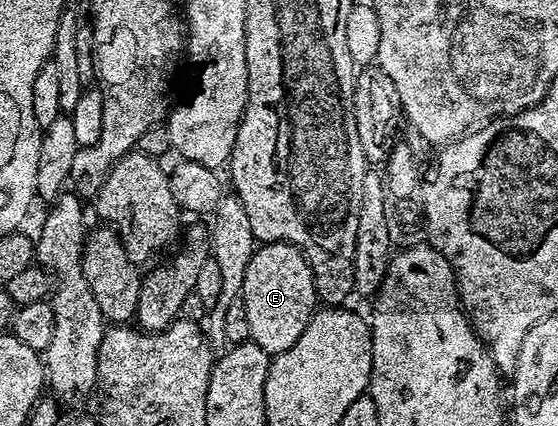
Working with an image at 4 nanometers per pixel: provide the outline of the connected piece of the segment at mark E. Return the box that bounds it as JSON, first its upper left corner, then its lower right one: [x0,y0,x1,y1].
[241,242,316,356]

